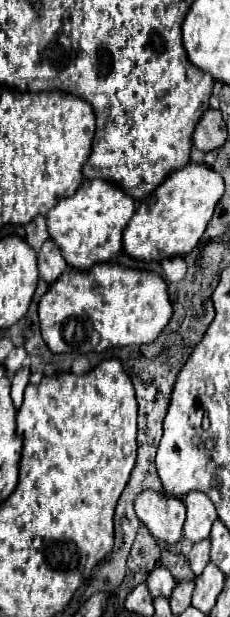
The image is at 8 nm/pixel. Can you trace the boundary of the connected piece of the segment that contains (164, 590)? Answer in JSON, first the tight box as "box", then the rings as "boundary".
{"box":[147,566,175,596],"boundary":[[[157,566],[155,570],[149,572],[149,578],[147,578],[147,584],[151,588],[151,596],[171,596],[173,588],[175,588],[175,578],[171,576],[171,572],[165,568],[165,566]]]}

